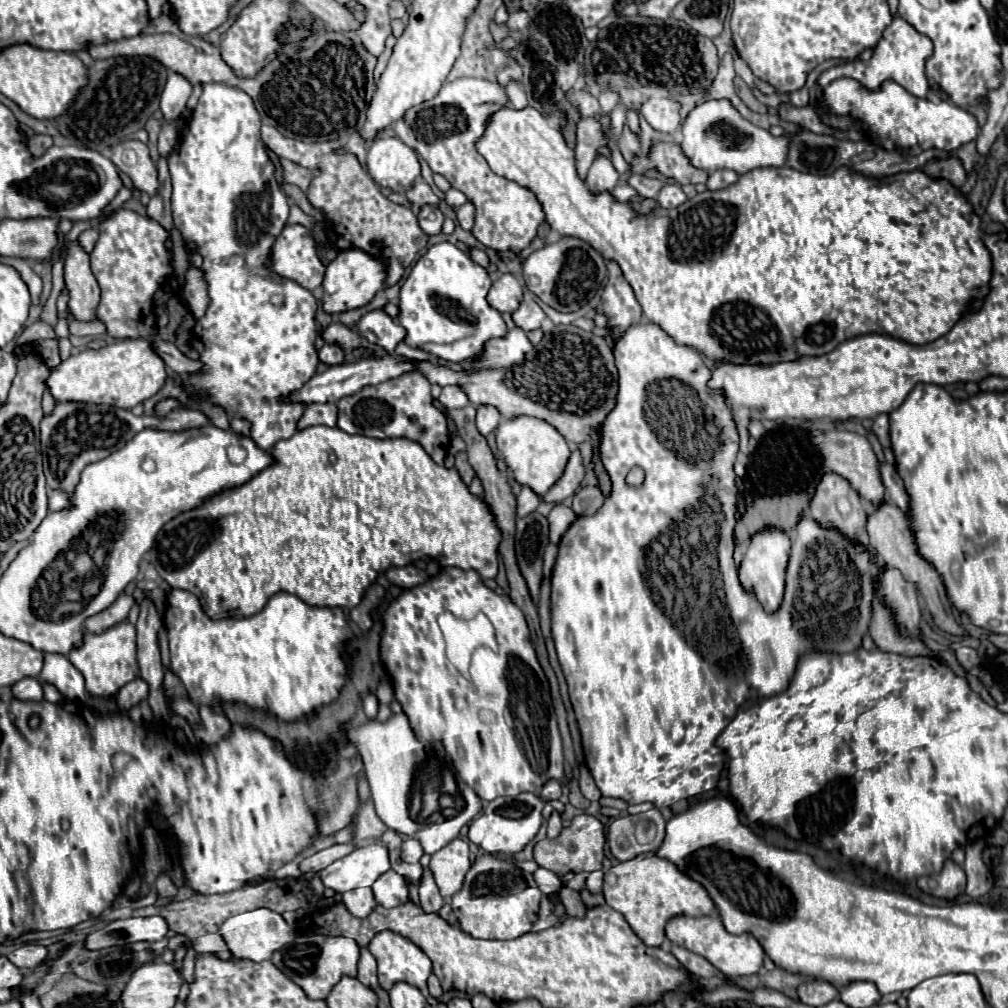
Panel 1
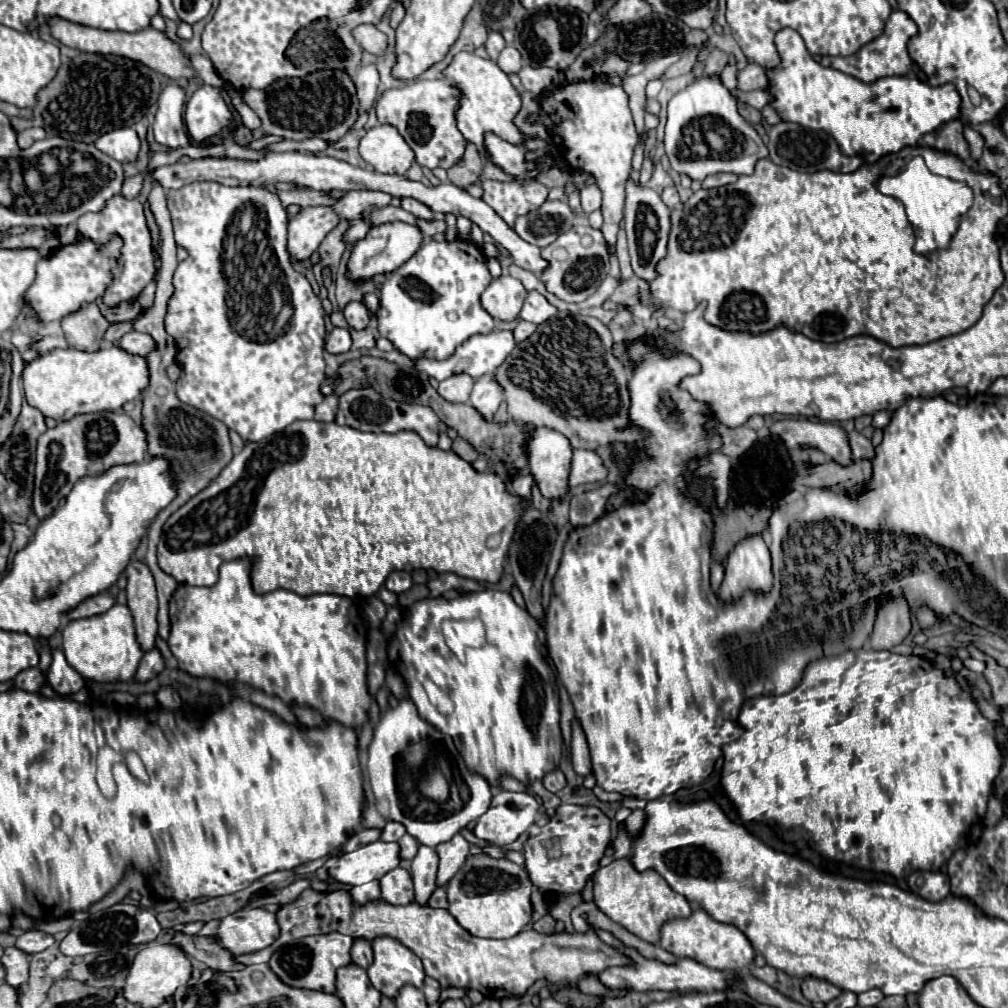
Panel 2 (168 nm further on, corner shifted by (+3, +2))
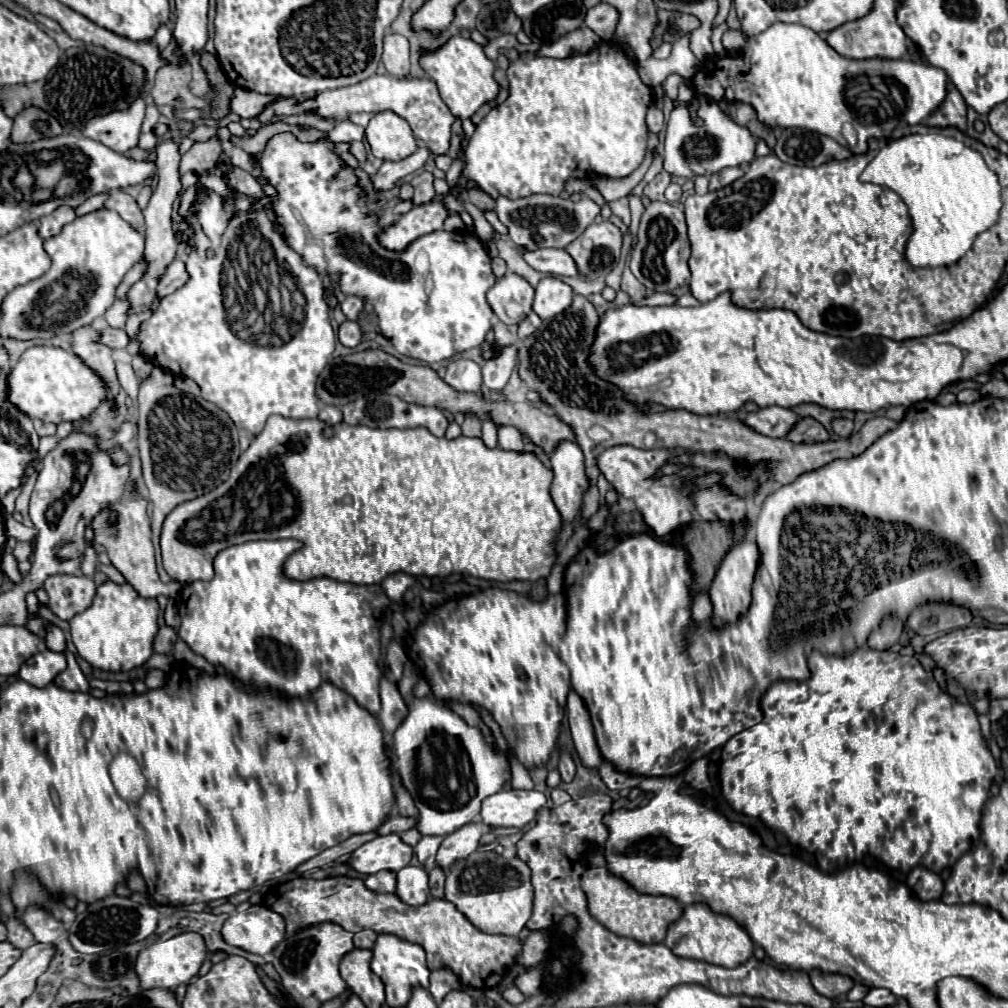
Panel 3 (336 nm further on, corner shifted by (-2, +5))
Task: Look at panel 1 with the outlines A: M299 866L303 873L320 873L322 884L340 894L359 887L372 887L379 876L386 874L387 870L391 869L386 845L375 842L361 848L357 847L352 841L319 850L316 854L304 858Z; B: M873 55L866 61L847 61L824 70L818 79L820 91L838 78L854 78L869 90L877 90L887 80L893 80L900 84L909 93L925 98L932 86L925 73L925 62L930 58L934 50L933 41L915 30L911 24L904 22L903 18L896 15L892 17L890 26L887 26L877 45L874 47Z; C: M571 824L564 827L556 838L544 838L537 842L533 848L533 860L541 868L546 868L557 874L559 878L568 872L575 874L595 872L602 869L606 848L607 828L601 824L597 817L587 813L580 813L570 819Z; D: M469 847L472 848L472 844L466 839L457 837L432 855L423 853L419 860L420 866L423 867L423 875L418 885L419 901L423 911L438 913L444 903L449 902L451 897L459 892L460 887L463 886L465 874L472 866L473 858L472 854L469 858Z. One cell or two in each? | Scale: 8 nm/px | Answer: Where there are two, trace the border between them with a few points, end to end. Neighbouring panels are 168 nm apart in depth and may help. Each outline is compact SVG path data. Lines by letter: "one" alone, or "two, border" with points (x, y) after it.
A: two, border (358, 847), (346, 855), (331, 861), (320, 872)
B: one
C: one
D: two, border (431, 855), (429, 869), (440, 896), (445, 901)

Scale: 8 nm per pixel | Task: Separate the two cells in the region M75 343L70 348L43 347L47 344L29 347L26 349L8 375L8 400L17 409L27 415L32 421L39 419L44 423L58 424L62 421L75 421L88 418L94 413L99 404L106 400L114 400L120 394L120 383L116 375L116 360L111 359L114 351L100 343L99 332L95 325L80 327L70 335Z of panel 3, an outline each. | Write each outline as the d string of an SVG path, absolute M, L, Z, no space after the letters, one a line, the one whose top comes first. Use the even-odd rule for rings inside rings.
M95 325L80 327L70 335L75 343L70 348L84 365L95 371L108 389L106 400L114 400L120 394L120 383L116 375L116 360L111 359L114 351L100 343L99 332Z
M47 344L29 347L26 349L16 364L12 364L12 368L8 375L8 400L16 406L17 409L27 415L32 421L39 419L44 423L58 424L62 421L75 421L82 418L88 418L94 413L99 404L106 402L108 389L101 381L99 375L85 366L83 361L71 348L59 349L59 347L43 347Z

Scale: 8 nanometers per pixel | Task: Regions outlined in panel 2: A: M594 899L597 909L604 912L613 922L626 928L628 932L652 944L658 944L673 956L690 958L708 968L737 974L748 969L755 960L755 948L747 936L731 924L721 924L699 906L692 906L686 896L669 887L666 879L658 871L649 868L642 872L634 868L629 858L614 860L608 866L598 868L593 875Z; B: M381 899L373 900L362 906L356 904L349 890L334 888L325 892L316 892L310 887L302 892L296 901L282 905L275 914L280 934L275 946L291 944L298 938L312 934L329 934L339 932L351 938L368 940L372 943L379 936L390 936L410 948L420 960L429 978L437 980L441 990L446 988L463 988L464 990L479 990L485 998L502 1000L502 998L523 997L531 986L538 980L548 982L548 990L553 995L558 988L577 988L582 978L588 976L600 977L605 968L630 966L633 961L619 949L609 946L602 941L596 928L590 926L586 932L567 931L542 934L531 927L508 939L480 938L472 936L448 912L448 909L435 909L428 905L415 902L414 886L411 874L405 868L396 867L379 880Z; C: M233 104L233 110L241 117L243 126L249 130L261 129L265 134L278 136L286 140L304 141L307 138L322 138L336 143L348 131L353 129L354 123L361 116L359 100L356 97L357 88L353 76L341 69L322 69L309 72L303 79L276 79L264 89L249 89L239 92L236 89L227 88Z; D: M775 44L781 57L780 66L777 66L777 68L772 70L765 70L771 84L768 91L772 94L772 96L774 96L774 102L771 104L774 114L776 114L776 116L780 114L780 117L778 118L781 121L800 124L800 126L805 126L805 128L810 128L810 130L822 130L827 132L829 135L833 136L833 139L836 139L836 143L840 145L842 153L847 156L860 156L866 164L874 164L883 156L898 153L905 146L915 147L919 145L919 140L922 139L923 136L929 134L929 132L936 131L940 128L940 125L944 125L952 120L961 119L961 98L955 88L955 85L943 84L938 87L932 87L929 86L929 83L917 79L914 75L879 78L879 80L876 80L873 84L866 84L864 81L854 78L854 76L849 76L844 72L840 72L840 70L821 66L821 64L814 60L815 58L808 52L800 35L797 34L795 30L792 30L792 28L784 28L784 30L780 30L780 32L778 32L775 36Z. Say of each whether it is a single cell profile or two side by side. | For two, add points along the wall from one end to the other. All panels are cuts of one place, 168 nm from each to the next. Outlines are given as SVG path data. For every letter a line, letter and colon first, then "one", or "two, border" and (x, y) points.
A: two, border (694, 906), (690, 915), (668, 919), (660, 927), (658, 943)
B: two, border (380, 899), (393, 904), (414, 902)
C: two, border (241, 92), (241, 98), (259, 117), (261, 128)
D: one

